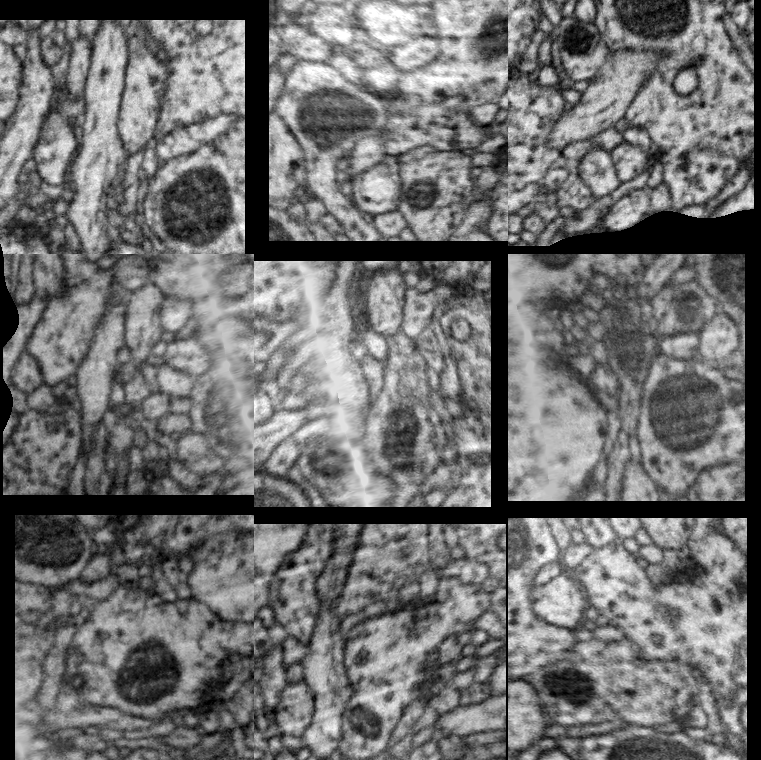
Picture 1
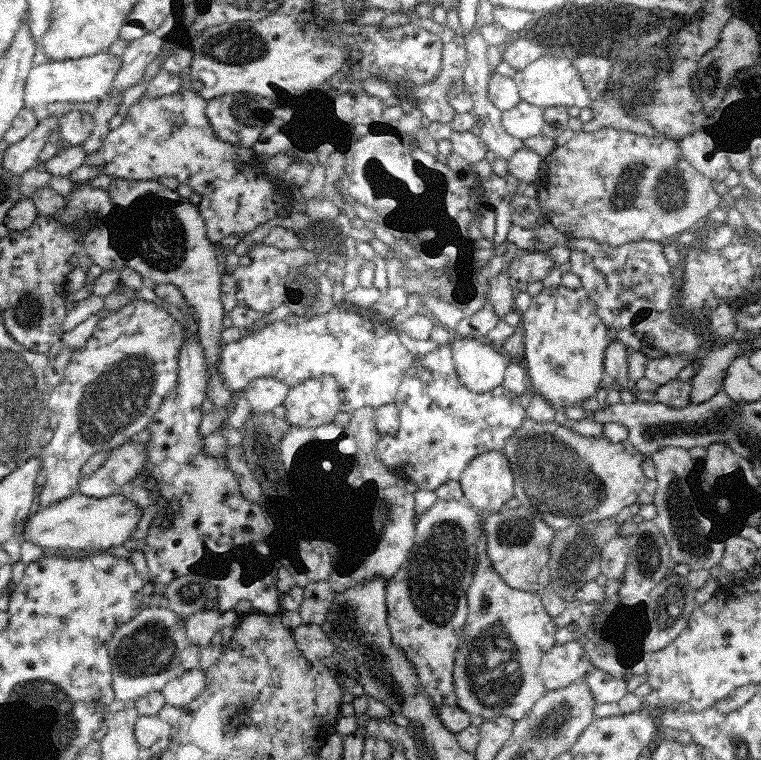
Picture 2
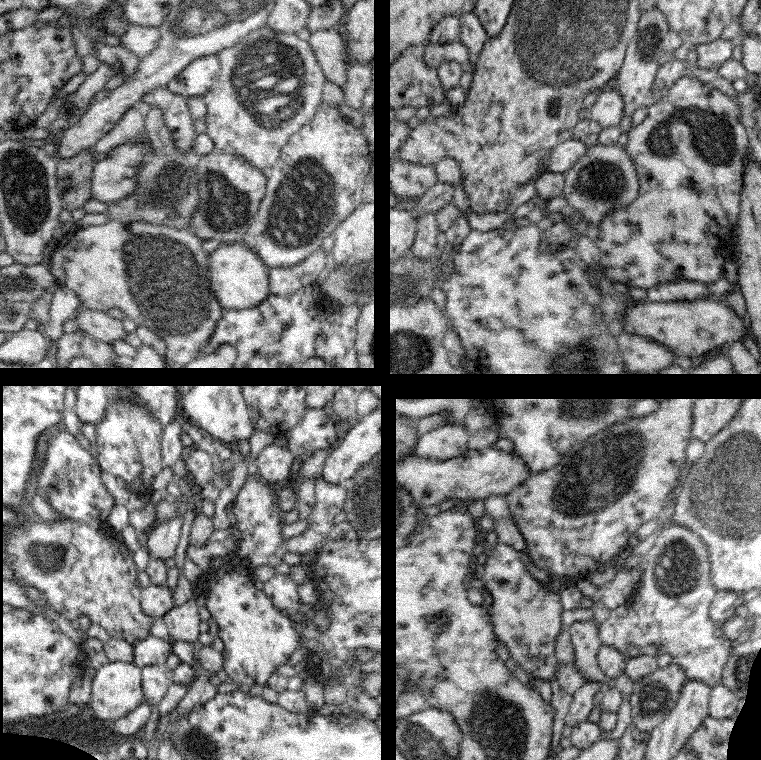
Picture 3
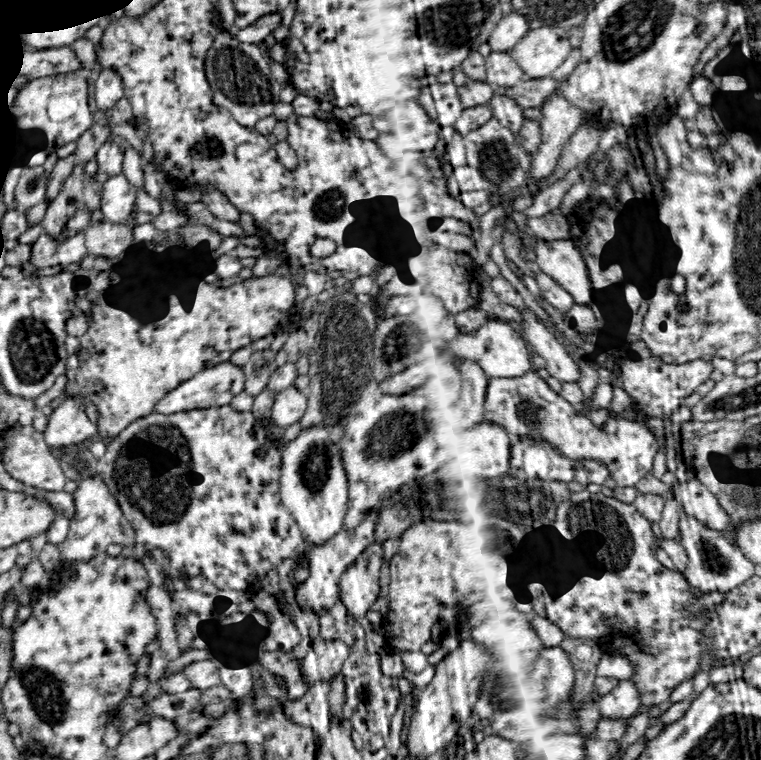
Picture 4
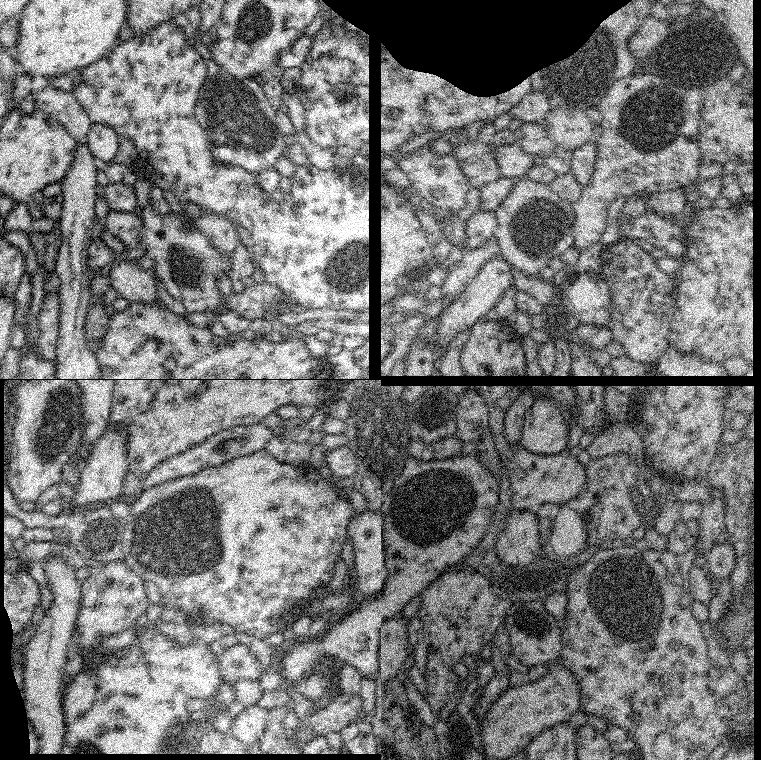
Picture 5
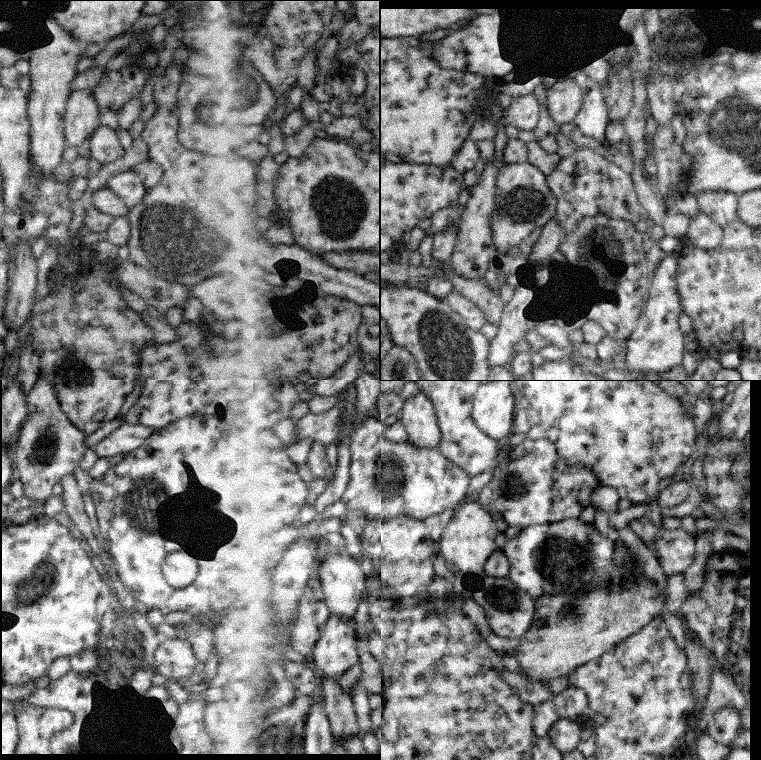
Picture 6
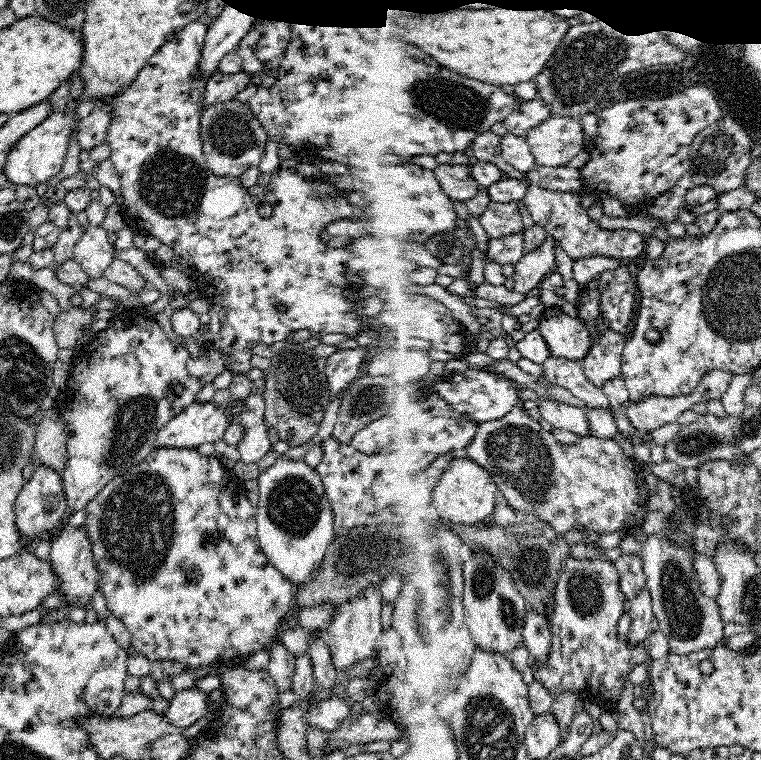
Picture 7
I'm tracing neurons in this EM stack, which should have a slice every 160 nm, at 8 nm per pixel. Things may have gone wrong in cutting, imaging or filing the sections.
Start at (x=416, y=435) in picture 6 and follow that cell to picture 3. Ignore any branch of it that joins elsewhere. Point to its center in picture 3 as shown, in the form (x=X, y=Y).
(x=274, y=462)

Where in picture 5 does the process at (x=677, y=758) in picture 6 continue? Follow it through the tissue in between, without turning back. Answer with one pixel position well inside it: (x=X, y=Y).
(x=630, y=635)

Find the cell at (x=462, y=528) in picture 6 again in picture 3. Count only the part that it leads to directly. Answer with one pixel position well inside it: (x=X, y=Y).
(x=240, y=280)

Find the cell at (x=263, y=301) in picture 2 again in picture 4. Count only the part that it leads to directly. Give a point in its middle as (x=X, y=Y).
(x=342, y=178)

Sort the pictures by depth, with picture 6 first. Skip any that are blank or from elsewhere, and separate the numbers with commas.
6, 1, 5, 4, 7, 3, 2

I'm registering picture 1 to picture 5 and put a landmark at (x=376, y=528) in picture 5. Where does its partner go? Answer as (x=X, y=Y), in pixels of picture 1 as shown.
(x=627, y=442)

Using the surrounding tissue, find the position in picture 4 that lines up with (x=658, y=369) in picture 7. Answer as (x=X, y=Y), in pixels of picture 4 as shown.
(x=683, y=341)

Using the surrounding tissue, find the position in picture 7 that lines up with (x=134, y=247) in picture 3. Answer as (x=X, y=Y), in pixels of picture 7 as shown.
(x=565, y=512)

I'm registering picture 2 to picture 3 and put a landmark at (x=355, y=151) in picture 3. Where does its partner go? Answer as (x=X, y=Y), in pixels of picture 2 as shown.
(x=399, y=637)

